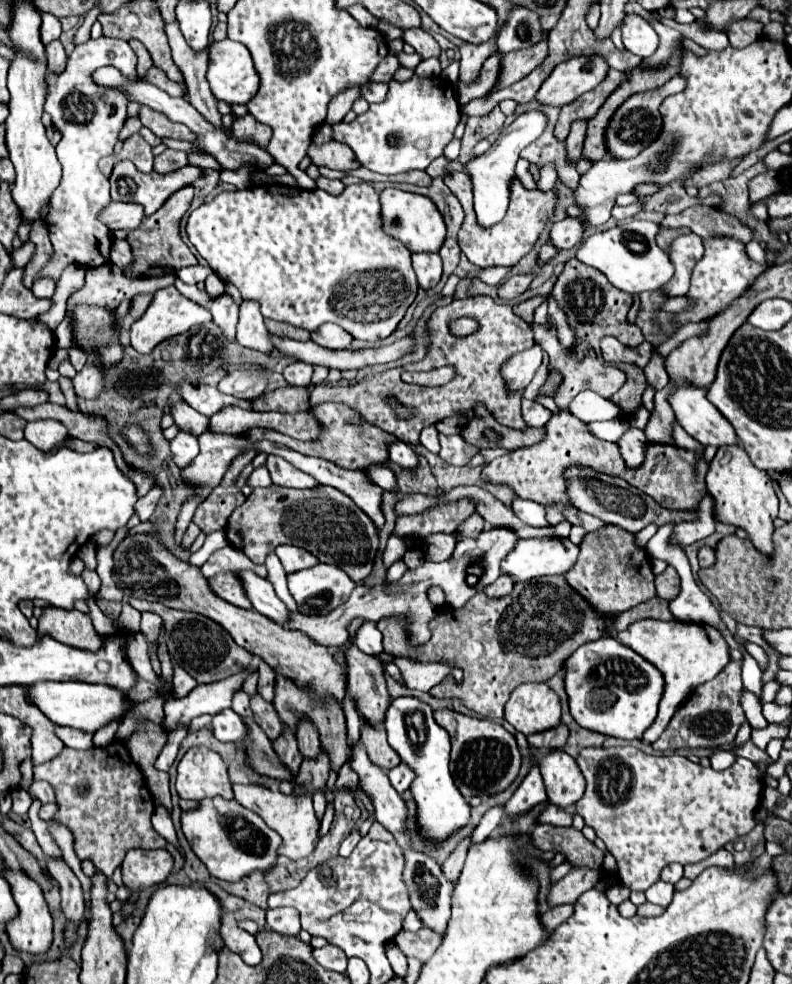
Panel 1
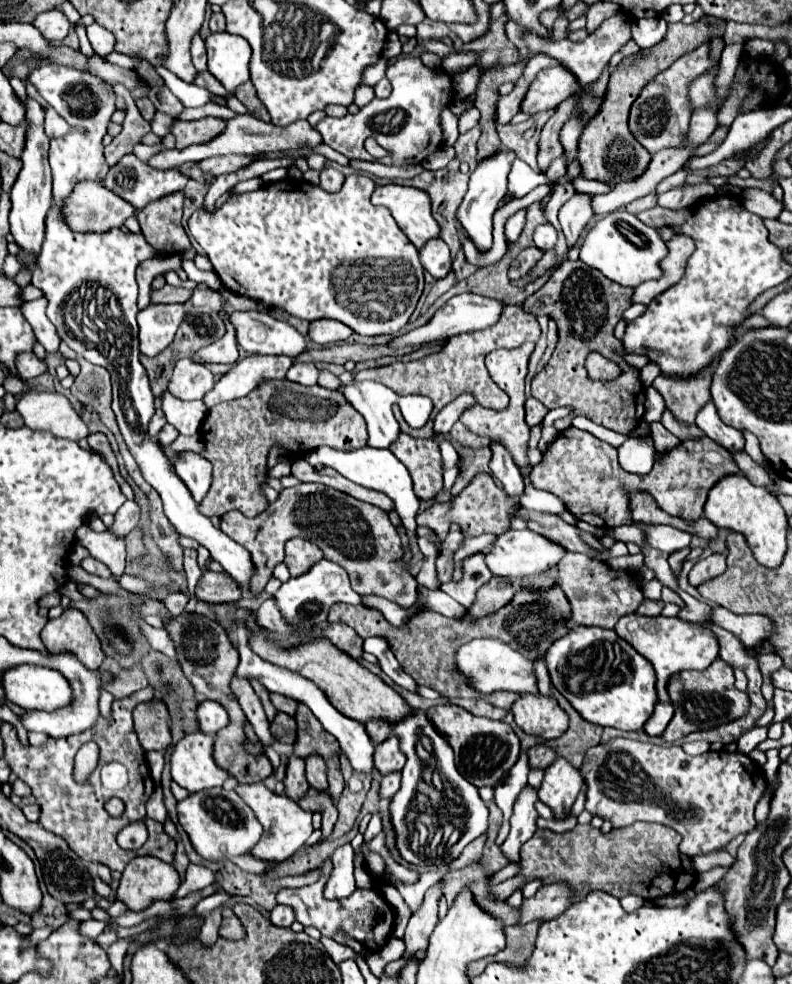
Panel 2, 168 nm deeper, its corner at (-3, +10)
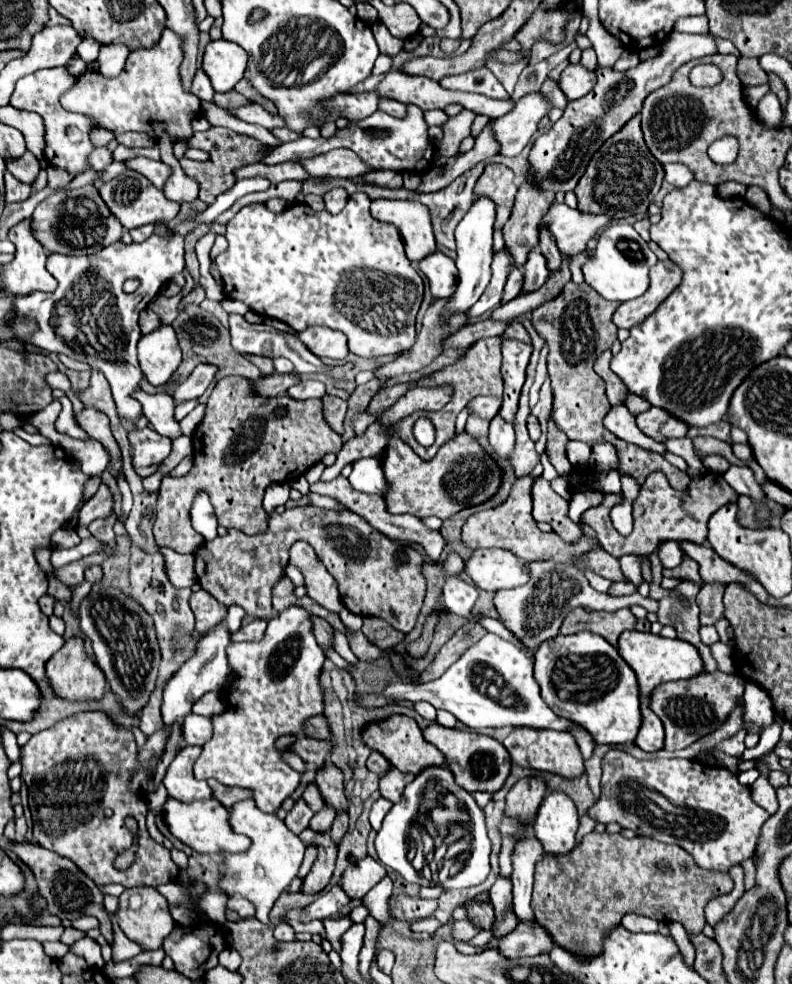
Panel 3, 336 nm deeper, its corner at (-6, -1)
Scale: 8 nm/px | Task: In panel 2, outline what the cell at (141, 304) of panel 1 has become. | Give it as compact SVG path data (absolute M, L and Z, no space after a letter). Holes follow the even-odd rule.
M163 286L161 290L151 292L151 304L183 304L191 300L191 290L187 288L173 288L173 286Z

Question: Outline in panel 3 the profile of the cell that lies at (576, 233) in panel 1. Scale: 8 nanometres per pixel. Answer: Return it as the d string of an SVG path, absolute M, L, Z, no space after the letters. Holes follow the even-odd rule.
M534 249L530 251L528 255L528 261L524 265L524 291L532 291L532 289L538 289L548 277L548 263L546 263L546 257Z

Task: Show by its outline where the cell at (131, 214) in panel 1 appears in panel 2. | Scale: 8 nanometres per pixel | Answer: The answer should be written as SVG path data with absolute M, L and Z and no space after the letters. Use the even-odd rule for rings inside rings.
M83 180L79 182L73 192L65 198L63 206L61 206L61 216L65 220L65 224L73 230L73 232L109 232L111 228L119 228L123 226L123 222L135 214L135 208L121 200L117 194L109 192L101 182L93 182L93 180Z

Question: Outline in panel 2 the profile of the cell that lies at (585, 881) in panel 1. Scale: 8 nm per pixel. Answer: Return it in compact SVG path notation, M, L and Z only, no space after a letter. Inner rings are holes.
M549 884L541 886L537 894L529 900L523 900L521 916L517 924L529 924L529 922L549 922L561 916L571 906L573 892L567 884Z

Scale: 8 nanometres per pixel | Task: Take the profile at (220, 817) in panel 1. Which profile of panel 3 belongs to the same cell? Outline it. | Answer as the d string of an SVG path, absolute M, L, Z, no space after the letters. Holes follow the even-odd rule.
M168 799L164 803L164 819L166 819L170 833L176 839L180 839L184 845L192 847L196 853L202 853L202 855L240 853L252 845L252 841L246 835L236 835L236 831L232 831L232 827L228 825L228 807L220 807L216 799L194 801L194 803Z

